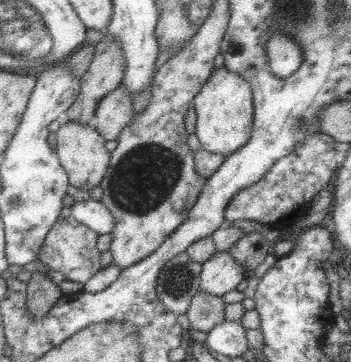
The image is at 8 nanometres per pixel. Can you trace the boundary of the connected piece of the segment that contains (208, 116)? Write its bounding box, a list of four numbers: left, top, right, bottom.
[191,65,253,158]

